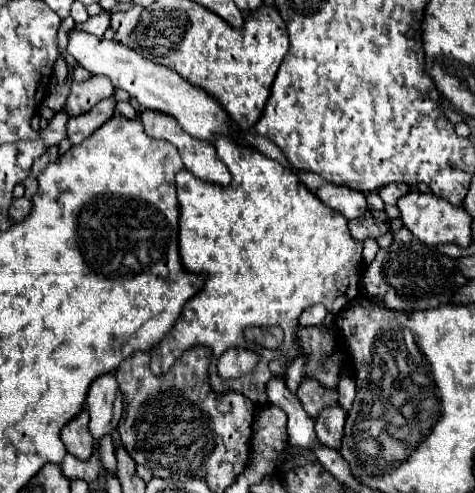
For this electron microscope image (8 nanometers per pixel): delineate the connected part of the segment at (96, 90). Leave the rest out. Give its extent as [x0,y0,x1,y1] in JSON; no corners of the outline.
[66,77,114,117]

